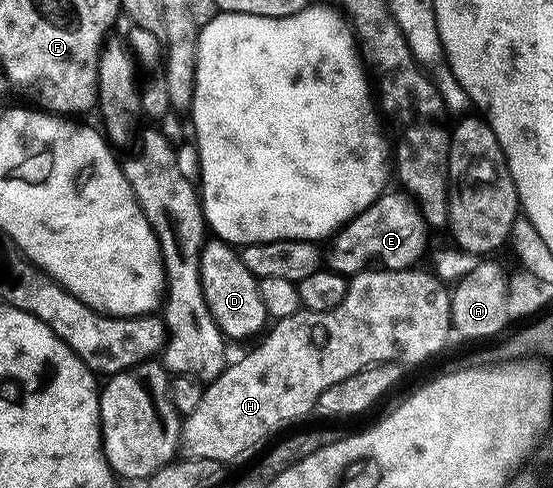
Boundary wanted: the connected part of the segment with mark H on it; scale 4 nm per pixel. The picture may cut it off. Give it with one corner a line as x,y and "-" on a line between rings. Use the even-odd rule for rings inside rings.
370,268
362,270
360,274
354,274
349,278
349,291
343,300
343,304
339,304
339,308
335,308
331,312
311,312
302,308
296,314
276,319
272,323
273,331
271,331
271,326
268,333
260,339
262,342
257,350
245,355
238,362
230,361
226,365
225,371
215,381
208,383
202,389
199,408
195,408
195,412
184,415
181,422
181,435
179,437
180,453
186,458
206,458
207,460
219,460
226,464
232,464
240,454
245,454
248,450
255,449
264,438
270,437
269,439
272,439
274,436
282,433
280,430
284,426
289,426
292,422
297,422
300,418
307,417
309,413
312,415
319,396
323,396
323,392
327,392
327,388
331,388
331,384
339,384
339,380
347,380
347,376
355,376
355,372
365,370
369,366
376,366
378,362
392,362
394,360
401,364
406,364
405,362
425,362
432,354
439,353
444,348
449,334
451,335
451,323
453,320
451,304
449,303
451,294
447,289
446,283
442,282
435,273
430,272
428,269
426,271
421,269
387,270
384,268

